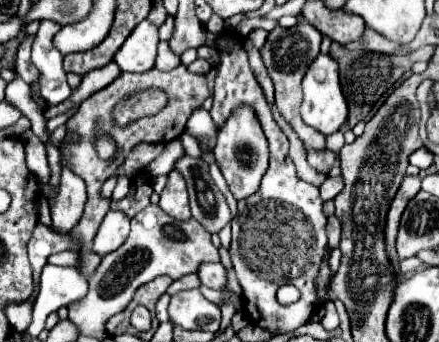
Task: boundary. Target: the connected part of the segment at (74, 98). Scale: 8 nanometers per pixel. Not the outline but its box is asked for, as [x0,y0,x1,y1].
[43,62,121,120]

